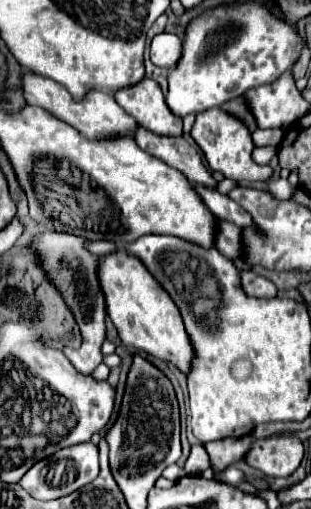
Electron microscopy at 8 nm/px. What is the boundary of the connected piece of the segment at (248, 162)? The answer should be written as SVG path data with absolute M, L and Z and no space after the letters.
M215 107L209 111L201 111L195 119L191 135L195 143L201 147L201 151L205 153L205 159L213 171L221 171L229 179L239 179L247 183L265 181L271 175L271 169L267 165L257 165L251 159L251 151L255 149L255 145L253 145L251 131L247 129L247 125L223 109Z

